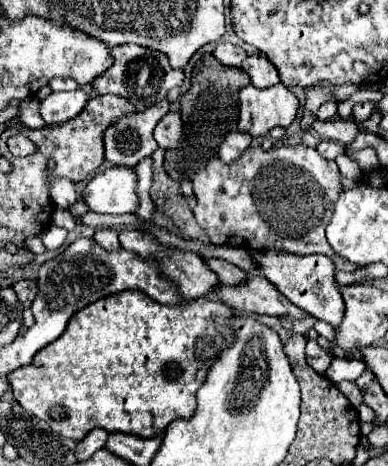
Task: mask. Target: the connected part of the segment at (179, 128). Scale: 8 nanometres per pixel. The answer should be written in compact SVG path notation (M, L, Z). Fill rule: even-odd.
M179 112L165 114L165 118L155 128L155 140L163 150L177 150L177 146L181 146L179 142L183 140L183 122Z

